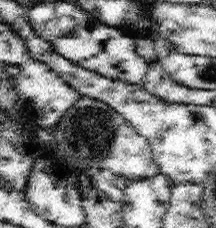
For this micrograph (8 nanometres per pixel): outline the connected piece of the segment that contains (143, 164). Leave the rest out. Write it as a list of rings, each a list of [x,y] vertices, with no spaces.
[[[81,96],[76,105],[65,114],[60,128],[52,134],[60,144],[59,150],[51,155],[56,156],[65,167],[70,166],[72,170],[75,167],[78,172],[88,168],[108,168],[115,175],[125,176],[128,181],[164,175],[155,162],[149,141],[140,136],[122,114],[100,99]]]

